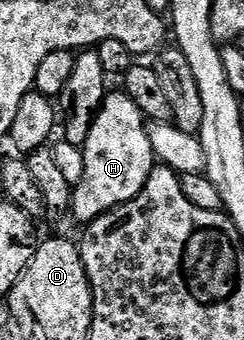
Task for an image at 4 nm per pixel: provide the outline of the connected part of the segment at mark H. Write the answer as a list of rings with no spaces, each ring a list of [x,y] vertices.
[[[112,91],[103,99],[103,105],[99,107],[99,113],[95,115],[93,126],[89,130],[89,138],[83,144],[83,161],[85,162],[85,174],[81,182],[74,185],[71,193],[70,215],[75,215],[80,220],[80,225],[86,226],[101,214],[113,210],[118,204],[127,204],[145,186],[149,174],[157,166],[155,151],[149,142],[149,134],[145,127],[143,111],[129,99],[126,91]]]

